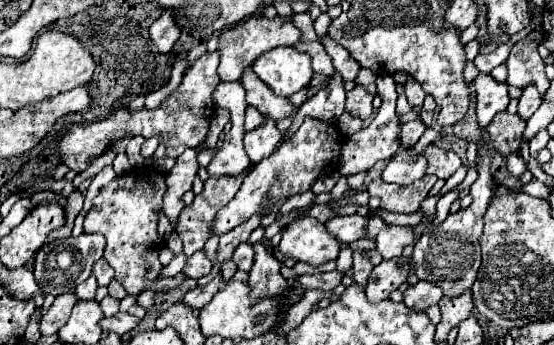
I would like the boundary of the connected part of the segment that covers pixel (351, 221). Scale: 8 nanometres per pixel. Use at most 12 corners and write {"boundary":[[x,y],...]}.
{"boundary":[[333,216],[325,222],[339,242],[365,236],[367,218]]}

